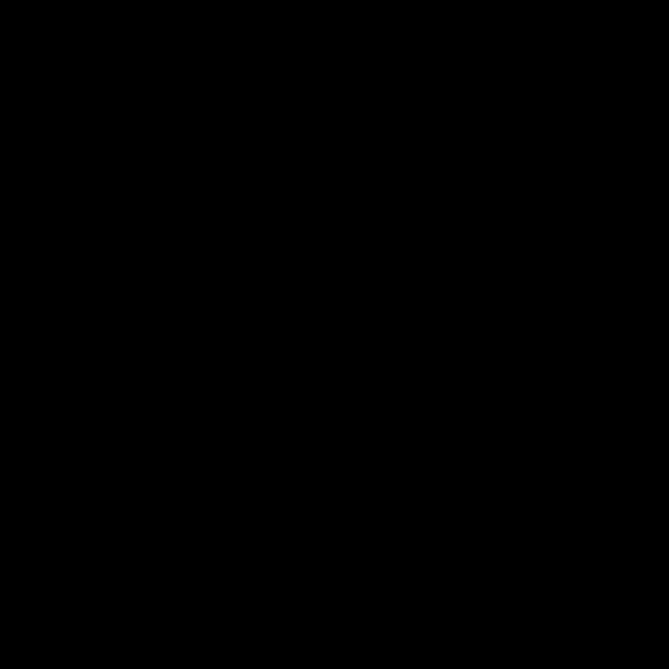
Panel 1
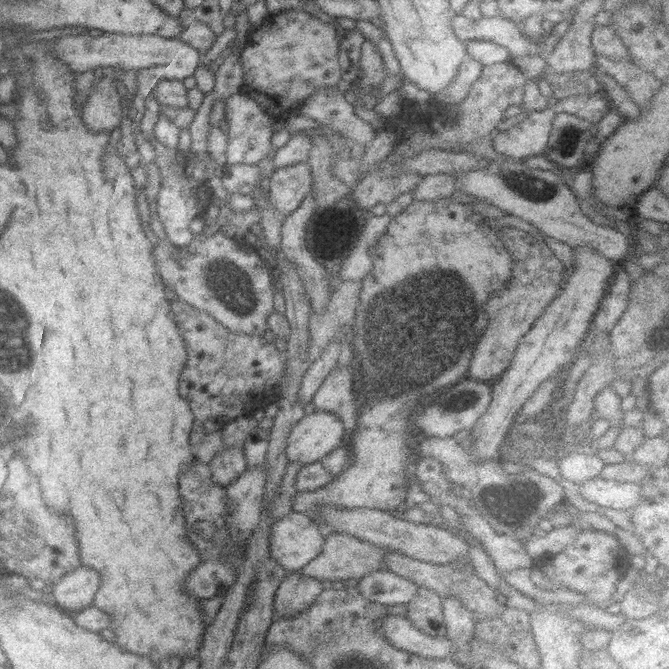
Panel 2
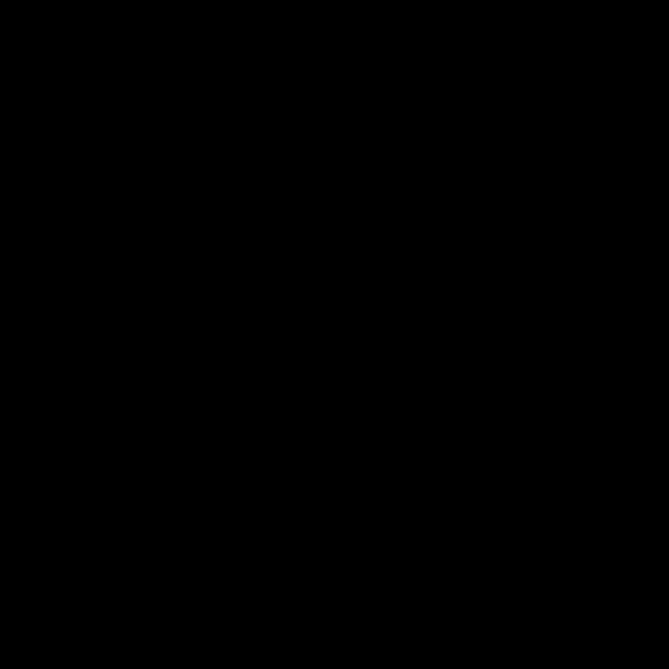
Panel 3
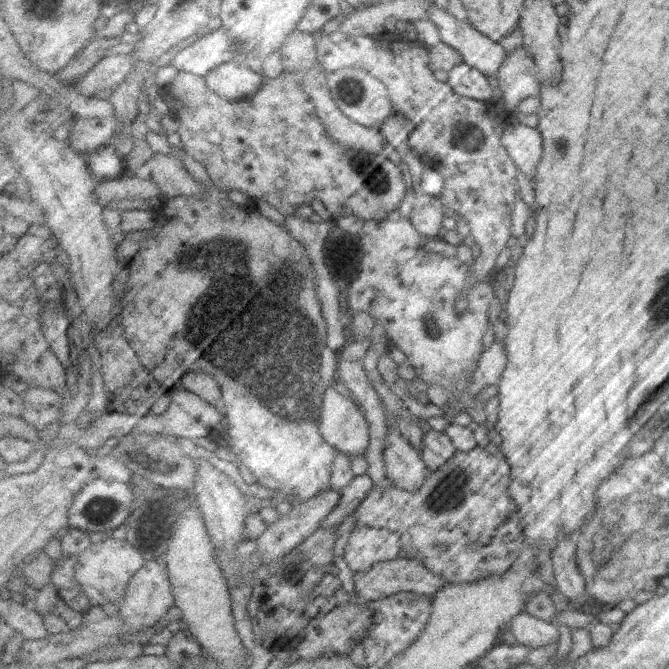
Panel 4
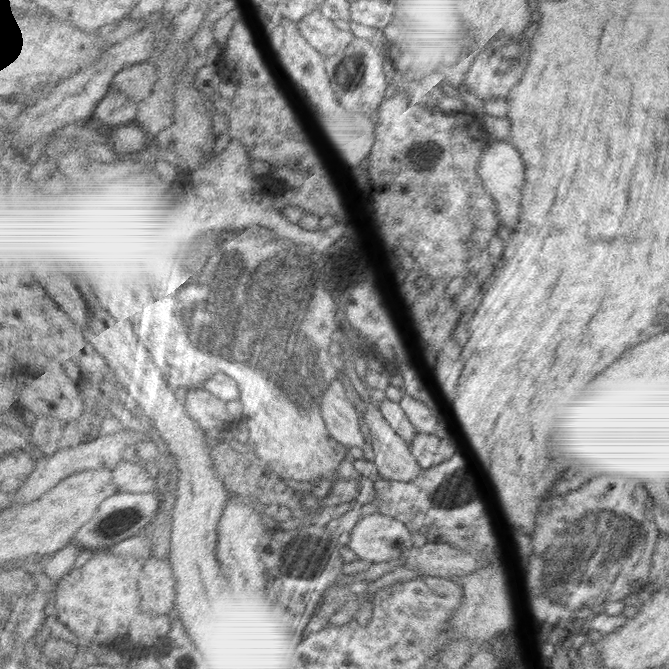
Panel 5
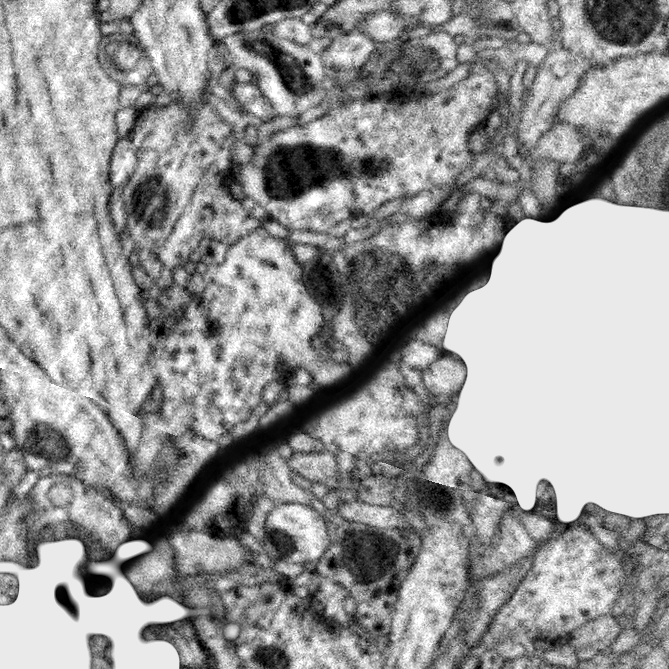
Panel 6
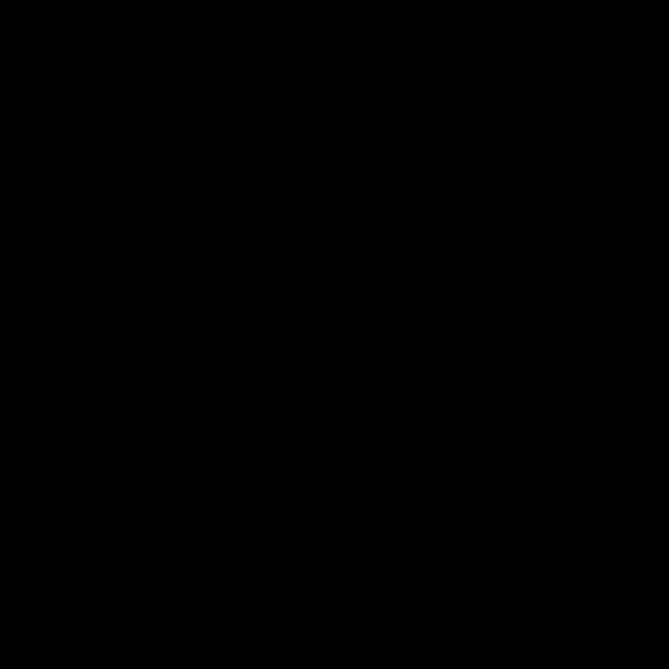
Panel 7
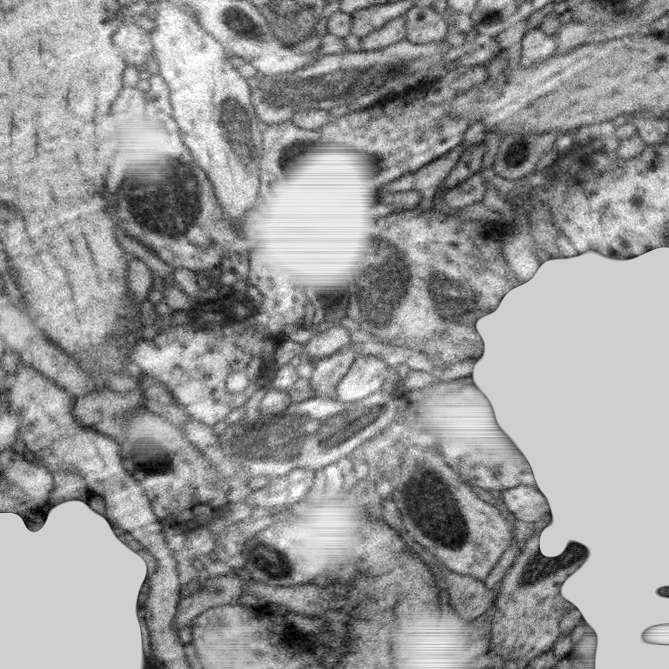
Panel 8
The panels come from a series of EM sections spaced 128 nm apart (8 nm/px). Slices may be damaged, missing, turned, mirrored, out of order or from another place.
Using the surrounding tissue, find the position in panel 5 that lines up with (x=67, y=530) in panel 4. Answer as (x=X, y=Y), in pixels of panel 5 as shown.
(x=63, y=551)

